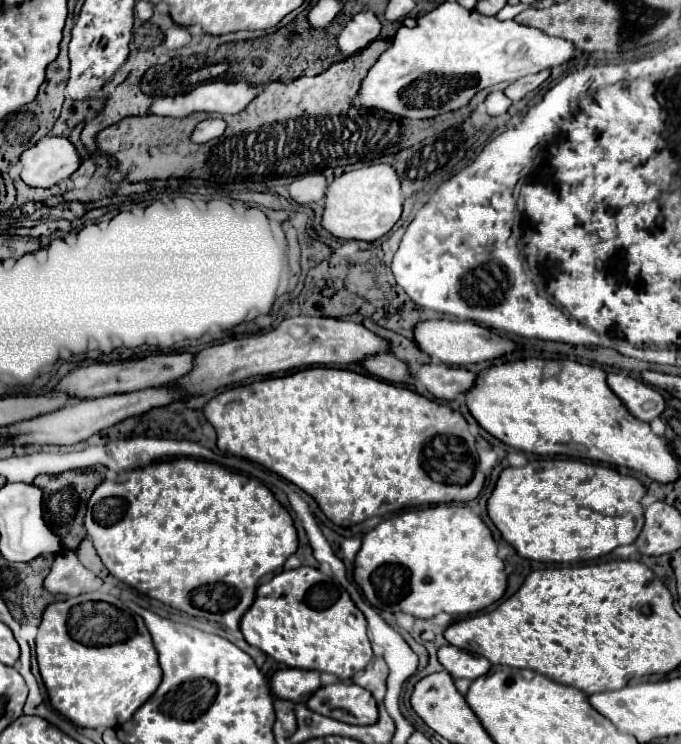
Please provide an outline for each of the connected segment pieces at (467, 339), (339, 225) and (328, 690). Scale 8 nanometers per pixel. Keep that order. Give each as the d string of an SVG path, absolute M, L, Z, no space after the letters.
M422 320L414 324L412 332L422 352L426 352L432 360L450 364L450 366L466 366L466 364L476 364L484 360L494 360L518 348L514 342L498 336L494 330L488 330L472 322L460 322L460 320Z
M368 164L338 176L328 186L322 226L336 238L374 242L398 222L402 214L402 202L404 198L396 170L390 164Z
M356 684L322 686L308 700L308 708L354 726L368 726L378 720L376 700L366 688Z

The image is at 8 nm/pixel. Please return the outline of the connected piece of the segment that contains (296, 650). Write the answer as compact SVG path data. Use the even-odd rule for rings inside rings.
M310 566L280 572L270 582L260 584L254 604L240 622L246 642L276 662L290 668L330 672L342 680L352 678L372 660L366 626L364 614L354 606L348 592Z

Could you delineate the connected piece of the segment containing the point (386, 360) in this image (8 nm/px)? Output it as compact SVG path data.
M372 354L372 356L364 358L360 362L360 366L366 368L370 374L374 374L382 380L390 380L390 382L404 382L404 378L410 372L408 364L400 362L392 354Z

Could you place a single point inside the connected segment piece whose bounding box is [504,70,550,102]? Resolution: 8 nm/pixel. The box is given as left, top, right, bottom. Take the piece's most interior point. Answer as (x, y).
(517, 91)

